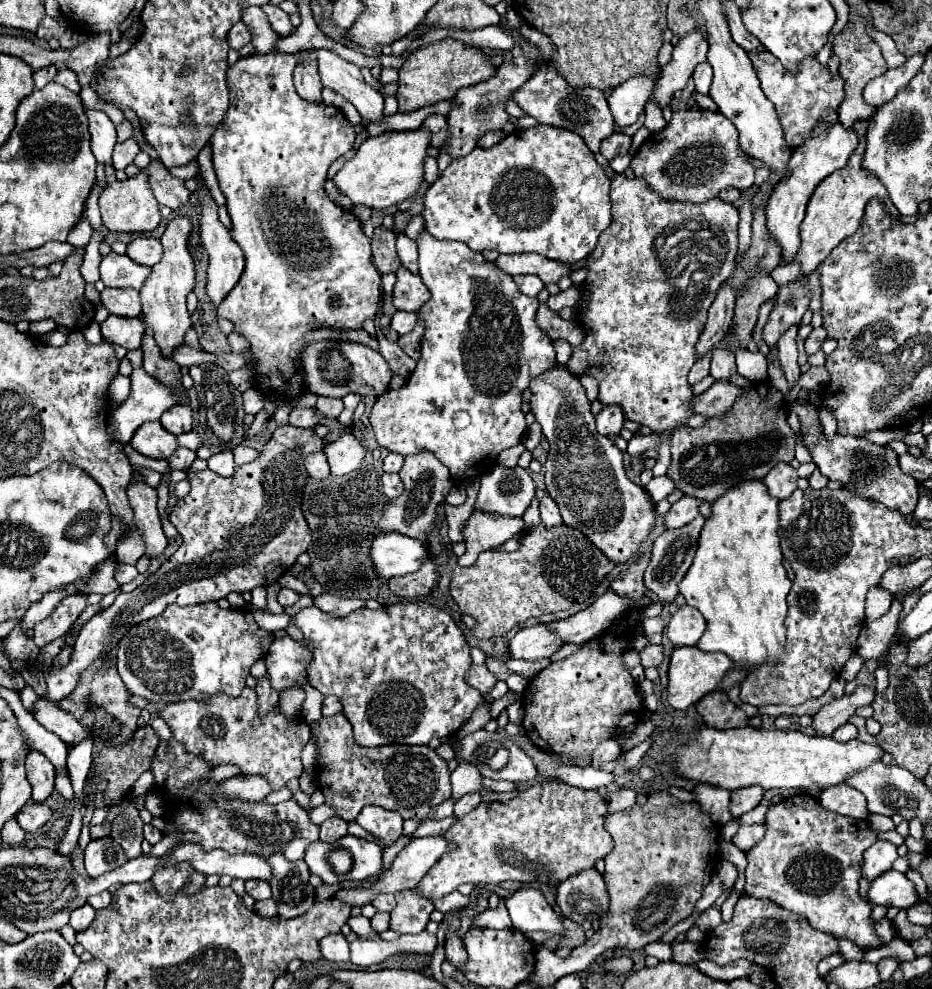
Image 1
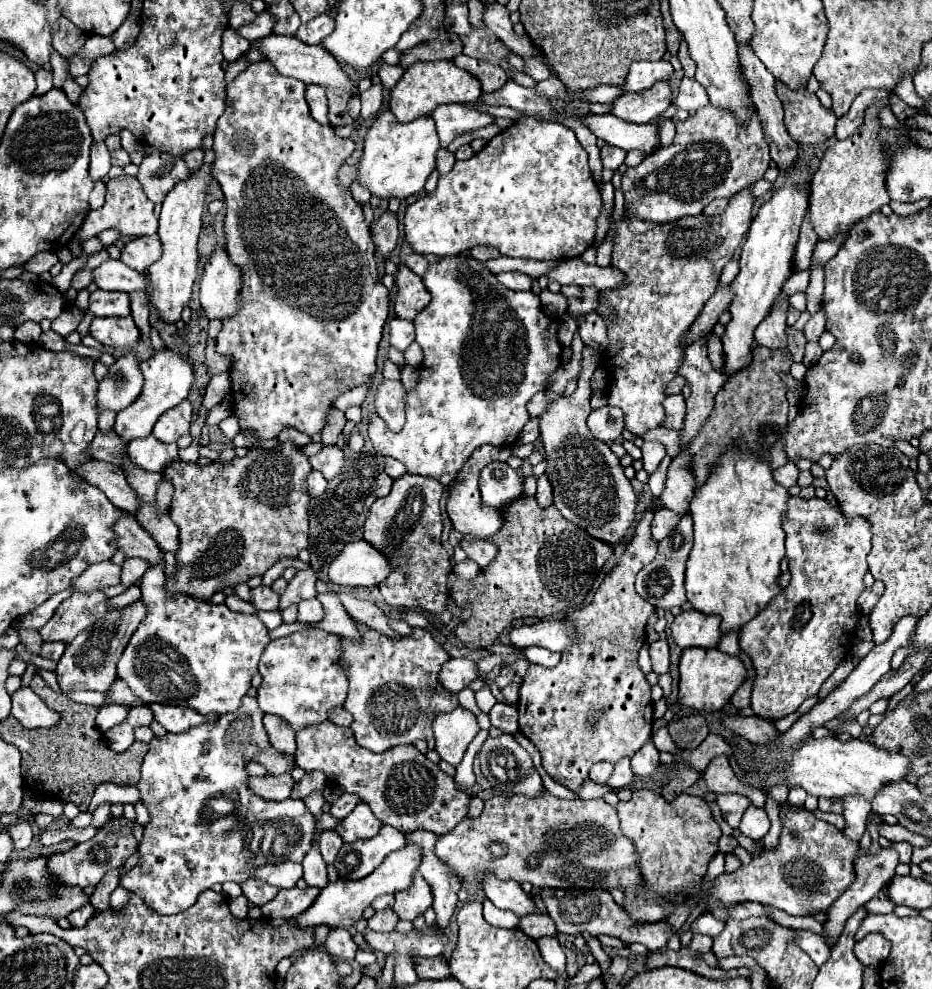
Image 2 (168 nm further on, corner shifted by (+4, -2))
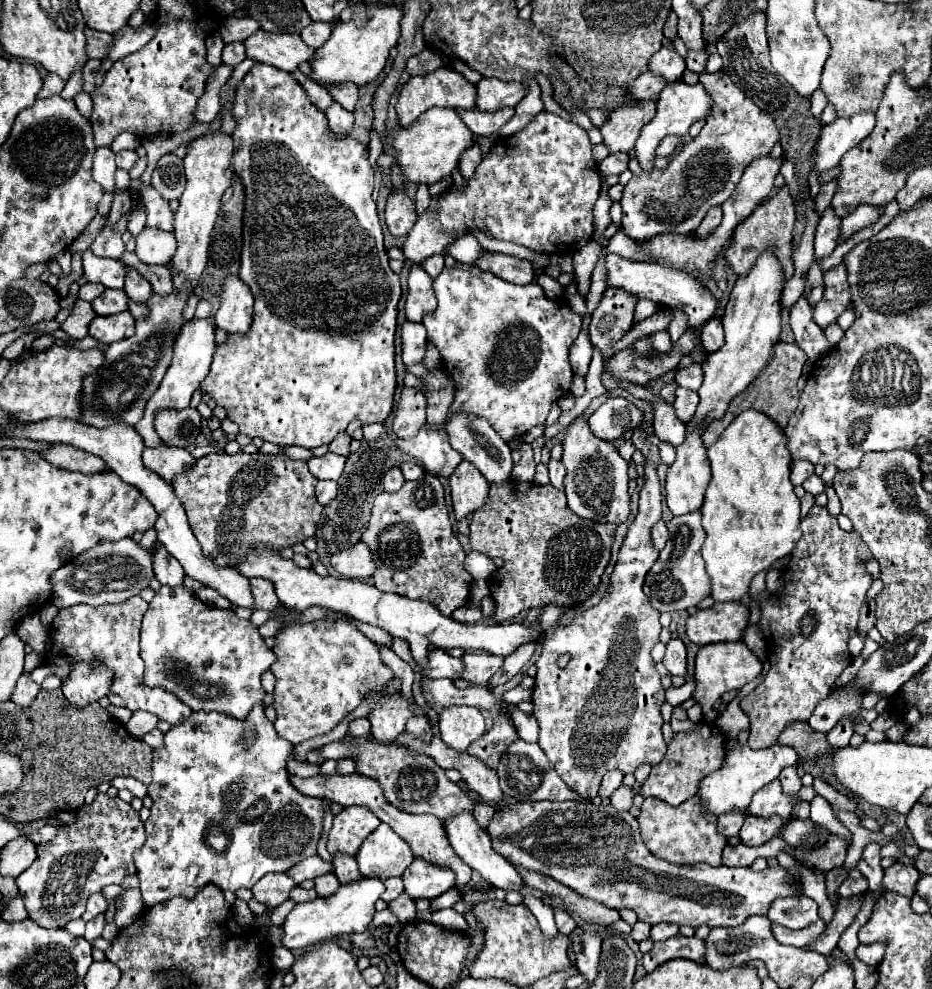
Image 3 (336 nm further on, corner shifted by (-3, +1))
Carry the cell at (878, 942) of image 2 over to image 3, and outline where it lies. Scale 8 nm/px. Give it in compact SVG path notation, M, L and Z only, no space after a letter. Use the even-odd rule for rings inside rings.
M876 942L876 944L868 944L868 946L860 944L858 950L856 950L856 958L858 958L860 962L864 962L864 964L876 968L876 966L882 962L884 948L886 948L886 944L880 944L880 942Z

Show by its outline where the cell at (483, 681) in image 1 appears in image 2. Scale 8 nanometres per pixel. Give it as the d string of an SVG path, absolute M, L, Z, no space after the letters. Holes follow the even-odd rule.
M449 659L443 669L439 681L453 693L469 687L477 679L477 665L469 659Z

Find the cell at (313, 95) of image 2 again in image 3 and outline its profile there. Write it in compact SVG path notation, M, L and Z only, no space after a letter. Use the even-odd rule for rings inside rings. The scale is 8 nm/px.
M334 102L328 110L326 110L326 118L328 118L328 124L334 132L340 132L340 134L350 134L352 126L354 126L354 114L344 110L338 102Z

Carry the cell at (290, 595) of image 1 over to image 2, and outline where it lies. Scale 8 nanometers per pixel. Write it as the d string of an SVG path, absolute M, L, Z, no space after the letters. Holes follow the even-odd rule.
M259 585L257 589L251 591L251 603L259 609L259 611L277 611L279 609L279 595L273 593L271 587L263 587Z

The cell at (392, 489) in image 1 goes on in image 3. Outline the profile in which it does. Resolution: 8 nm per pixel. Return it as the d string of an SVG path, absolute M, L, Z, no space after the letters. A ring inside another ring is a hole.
M390 468L384 476L384 490L386 492L398 492L404 484L404 476L402 476L402 470L400 468Z

